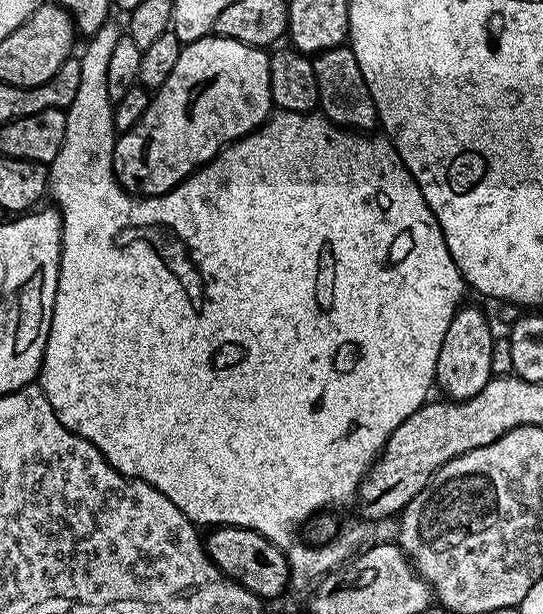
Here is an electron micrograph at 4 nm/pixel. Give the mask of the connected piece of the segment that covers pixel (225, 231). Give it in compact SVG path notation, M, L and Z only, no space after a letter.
M108 22L101 26L98 34L86 41L87 49L84 50L83 56L78 57L81 66L81 82L77 89L77 98L65 109L67 114L65 142L61 142L61 150L57 154L57 158L49 165L49 196L50 199L55 199L53 201L54 207L63 220L63 249L59 255L59 281L57 282L51 329L49 330L47 345L43 351L43 364L39 367L37 383L42 388L45 398L49 398L49 406L53 406L53 414L57 414L61 426L65 426L73 434L77 434L93 446L97 446L99 453L123 476L133 480L143 480L161 494L165 494L165 498L169 498L169 502L173 502L173 506L177 506L177 510L181 510L181 514L185 514L185 518L189 518L192 524L196 526L204 526L203 524L207 524L206 526L234 526L257 530L257 534L269 538L269 542L273 542L278 548L286 551L287 560L291 564L292 577L312 576L312 578L318 578L326 576L328 572L332 572L334 568L341 564L346 564L352 556L356 555L357 549L360 547L359 540L363 540L367 536L366 530L363 528L347 528L336 540L331 540L328 544L321 545L320 548L314 548L311 544L295 544L295 531L298 530L299 524L305 523L314 512L319 512L322 508L329 507L330 504L343 504L346 500L354 501L357 496L359 481L371 469L372 464L379 459L379 454L382 452L389 434L393 434L393 430L397 430L397 426L401 426L401 422L405 422L405 418L414 414L422 404L428 403L429 397L432 395L432 393L430 394L431 388L433 392L436 387L437 358L441 354L441 342L445 338L445 330L449 330L449 322L453 322L456 312L464 303L463 288L465 289L465 281L463 275L459 273L453 258L449 254L449 246L445 246L445 238L441 234L433 210L429 210L417 182L409 174L405 162L401 162L401 154L397 154L397 150L392 146L386 135L360 134L345 128L338 128L326 116L315 112L272 111L271 115L267 117L267 121L260 128L256 128L248 136L242 136L240 140L235 140L228 144L226 148L222 148L210 162L203 165L202 168L195 169L186 180L183 180L173 190L169 190L160 196L131 195L116 180L115 165L111 162L117 133L115 131L113 101L109 98L109 90L105 90L105 73L109 70L109 58L113 55L113 49L117 47L120 35L120 25L118 28L114 22Z

